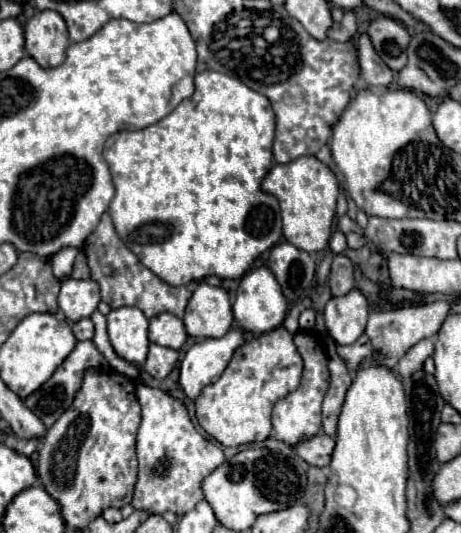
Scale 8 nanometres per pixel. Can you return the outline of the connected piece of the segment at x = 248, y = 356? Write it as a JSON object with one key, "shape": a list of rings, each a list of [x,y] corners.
{"shape":[[[283,326],[255,336],[239,346],[221,378],[203,388],[195,400],[199,426],[223,446],[263,442],[271,434],[271,410],[277,400],[299,386],[303,360],[293,344],[293,334]]]}

